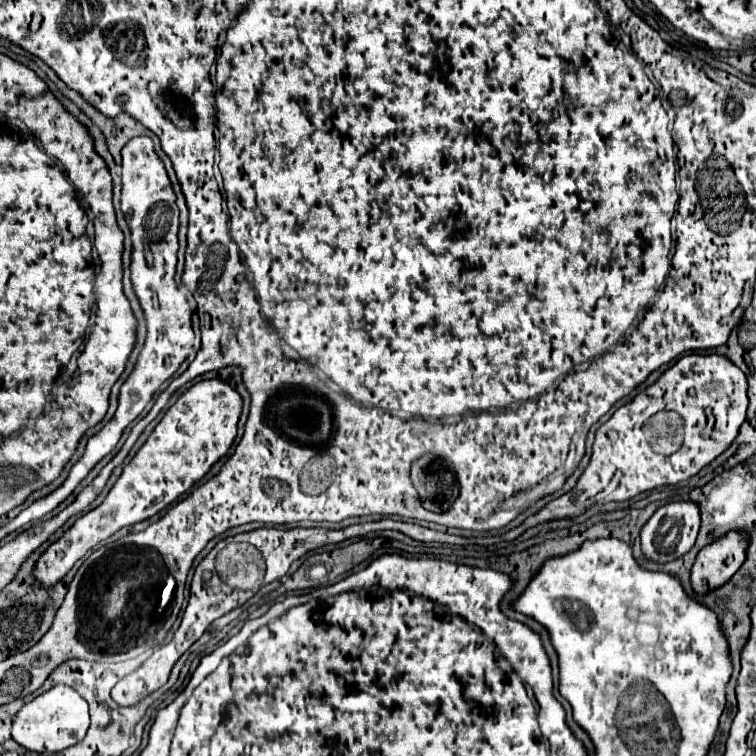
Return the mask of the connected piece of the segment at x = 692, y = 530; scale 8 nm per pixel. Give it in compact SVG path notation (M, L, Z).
M673 500L673 502L659 506L641 530L641 546L643 546L645 556L651 558L653 562L659 562L659 564L665 564L665 562L671 562L675 558L683 556L695 544L699 526L701 526L701 516L699 516L697 502Z

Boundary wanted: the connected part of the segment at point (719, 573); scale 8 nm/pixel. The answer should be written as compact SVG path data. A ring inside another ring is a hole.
M727 532L715 542L707 544L691 570L691 582L695 592L705 594L725 584L745 562L747 552L747 534Z

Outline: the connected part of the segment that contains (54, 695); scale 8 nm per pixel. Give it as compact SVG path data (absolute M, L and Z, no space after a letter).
M53 686L27 702L13 720L11 736L17 744L33 752L61 752L83 740L89 728L87 702L71 686Z

